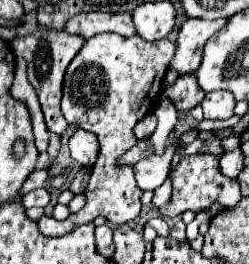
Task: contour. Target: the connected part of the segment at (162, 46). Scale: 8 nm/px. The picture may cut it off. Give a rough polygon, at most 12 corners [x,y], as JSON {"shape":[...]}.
{"shape":[[87,39],[63,81],[69,125],[97,135],[85,207],[61,237],[99,215],[139,217],[143,191],[115,163],[159,101],[175,43]]}

